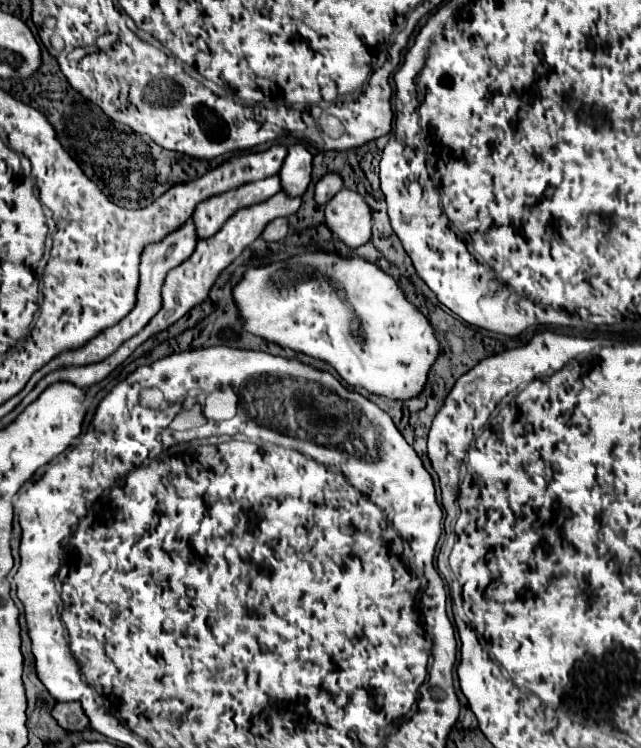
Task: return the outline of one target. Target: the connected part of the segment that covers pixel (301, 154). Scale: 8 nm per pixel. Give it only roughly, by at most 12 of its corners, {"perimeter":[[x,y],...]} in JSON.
{"perimeter":[[304,144],[288,146],[278,172],[290,198],[302,196],[312,172]]}

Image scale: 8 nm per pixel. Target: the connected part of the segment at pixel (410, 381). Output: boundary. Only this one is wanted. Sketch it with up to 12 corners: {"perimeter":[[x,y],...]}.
{"perimeter":[[304,250],[234,288],[244,328],[350,386],[422,392],[428,318],[364,258]]}

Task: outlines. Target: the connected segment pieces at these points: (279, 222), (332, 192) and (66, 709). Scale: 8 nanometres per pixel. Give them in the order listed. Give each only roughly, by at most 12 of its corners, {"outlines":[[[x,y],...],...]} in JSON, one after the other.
{"outlines":[[[276,218],[260,238],[278,242],[288,234],[288,220]],[[326,174],[314,190],[316,204],[330,202],[342,190],[342,178]],[[56,702],[52,716],[64,730],[82,732],[88,718],[78,702]]]}

